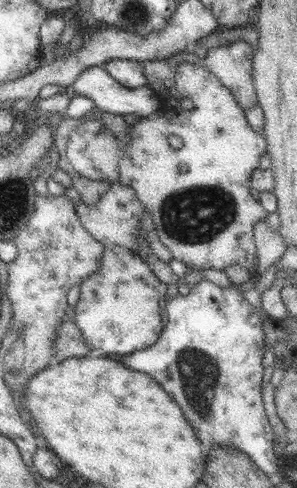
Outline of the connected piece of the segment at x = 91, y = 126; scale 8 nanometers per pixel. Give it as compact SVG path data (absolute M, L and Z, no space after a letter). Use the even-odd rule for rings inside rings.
M181 61L181 64L177 66L175 70L175 84L176 90L182 96L191 100L193 109L190 112L184 112L184 110L170 110L170 122L168 122L168 108L162 108L158 113L154 113L154 116L140 118L138 123L135 123L129 127L129 137L131 138L130 144L126 146L118 145L118 141L112 135L106 127L102 125L100 120L95 120L89 117L85 117L84 121L80 123L72 132L67 140L67 147L65 155L68 162L73 166L73 169L78 172L79 176L84 176L90 180L107 180L110 183L120 183L124 186L129 186L134 191L138 202L144 207L144 210L150 215L152 224L158 240L168 249L172 259L180 260L190 269L205 269L214 268L215 270L223 270L225 266L231 264L237 264L242 268L253 270L255 266L256 248L253 241L253 228L254 224L258 220L265 220L267 212L258 204L258 201L254 200L250 195L250 175L252 171L258 166L258 158L260 154L265 151L265 138L262 133L254 132L245 118L245 110L240 108L240 105L236 102L236 99L230 94L230 91L220 84L220 81L210 72L204 65L200 63L190 64L188 62ZM170 134L179 136L182 141L180 148L172 150L168 144L168 137Z

